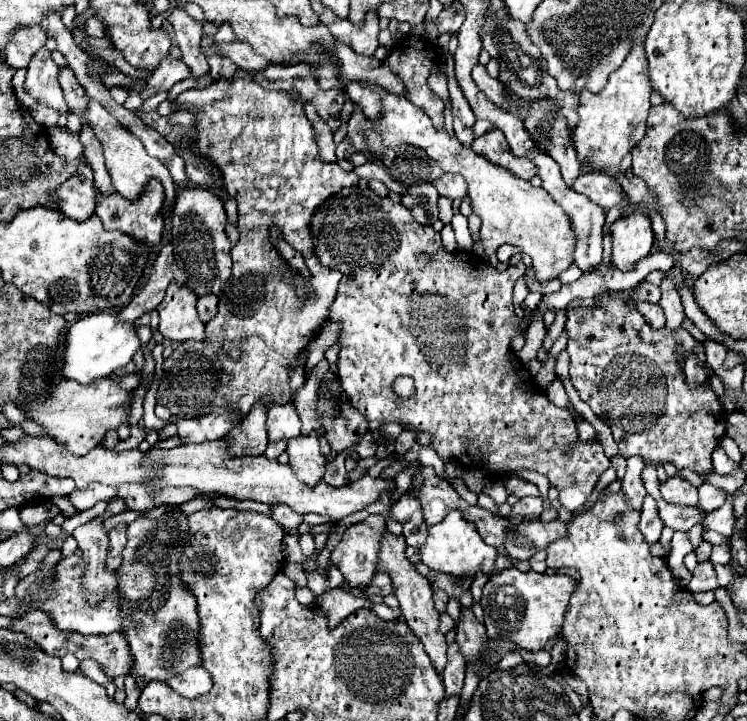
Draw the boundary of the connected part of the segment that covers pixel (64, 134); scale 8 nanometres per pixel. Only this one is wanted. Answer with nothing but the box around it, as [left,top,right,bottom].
[50,128,82,162]

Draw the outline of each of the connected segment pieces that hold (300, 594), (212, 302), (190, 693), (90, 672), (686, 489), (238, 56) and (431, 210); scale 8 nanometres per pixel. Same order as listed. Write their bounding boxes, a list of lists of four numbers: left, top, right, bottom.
[[295,587,315,607],[198,294,218,322],[168,668,212,698],[80,660,116,698],[660,476,698,506],[210,42,268,72],[400,182,438,224]]

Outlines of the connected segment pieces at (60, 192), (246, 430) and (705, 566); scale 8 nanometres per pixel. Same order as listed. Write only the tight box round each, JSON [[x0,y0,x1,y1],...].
[[52,168,96,222],[226,404,268,456],[688,560,720,592]]

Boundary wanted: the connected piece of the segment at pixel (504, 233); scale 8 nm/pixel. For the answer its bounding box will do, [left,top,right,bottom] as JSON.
[372,96,576,284]

